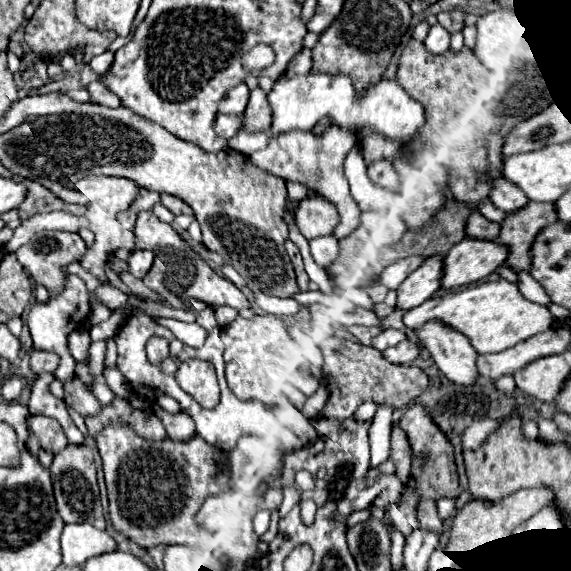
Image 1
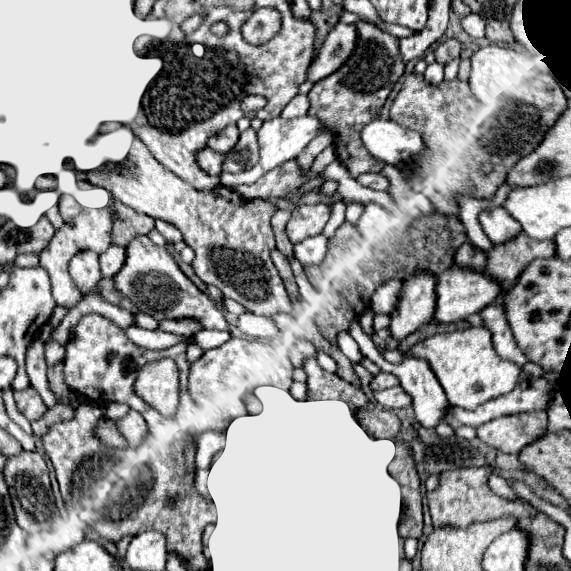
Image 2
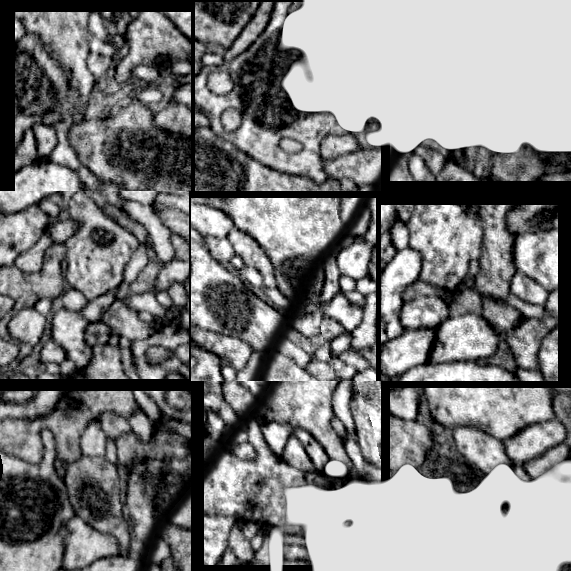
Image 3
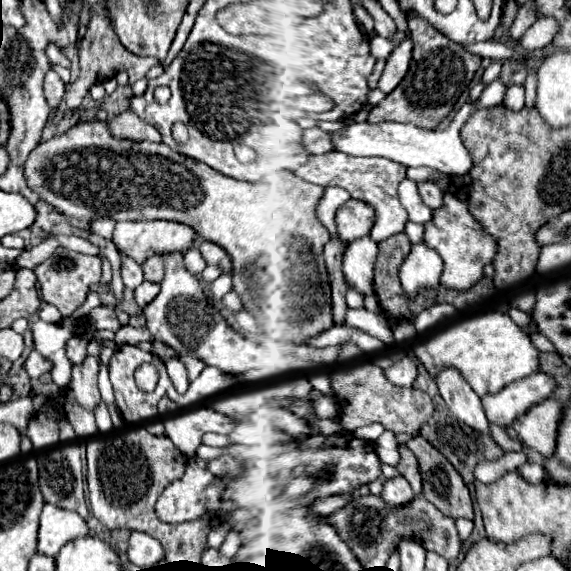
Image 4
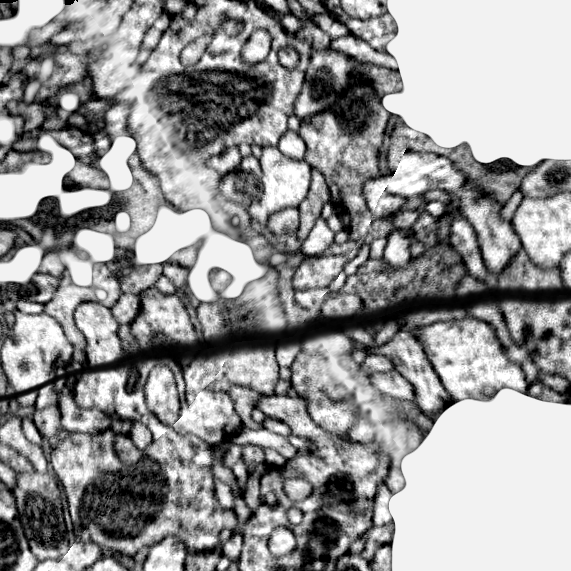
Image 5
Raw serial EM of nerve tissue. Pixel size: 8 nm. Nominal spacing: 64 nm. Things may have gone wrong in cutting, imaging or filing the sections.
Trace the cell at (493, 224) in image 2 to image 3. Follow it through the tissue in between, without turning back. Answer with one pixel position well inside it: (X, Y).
(527, 290)

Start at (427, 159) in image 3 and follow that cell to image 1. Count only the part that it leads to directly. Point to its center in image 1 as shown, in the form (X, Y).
(381, 172)

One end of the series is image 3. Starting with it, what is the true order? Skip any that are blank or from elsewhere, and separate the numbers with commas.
3, 4, 1, 2, 5

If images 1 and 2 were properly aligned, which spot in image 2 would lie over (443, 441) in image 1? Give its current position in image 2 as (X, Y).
(413, 483)

